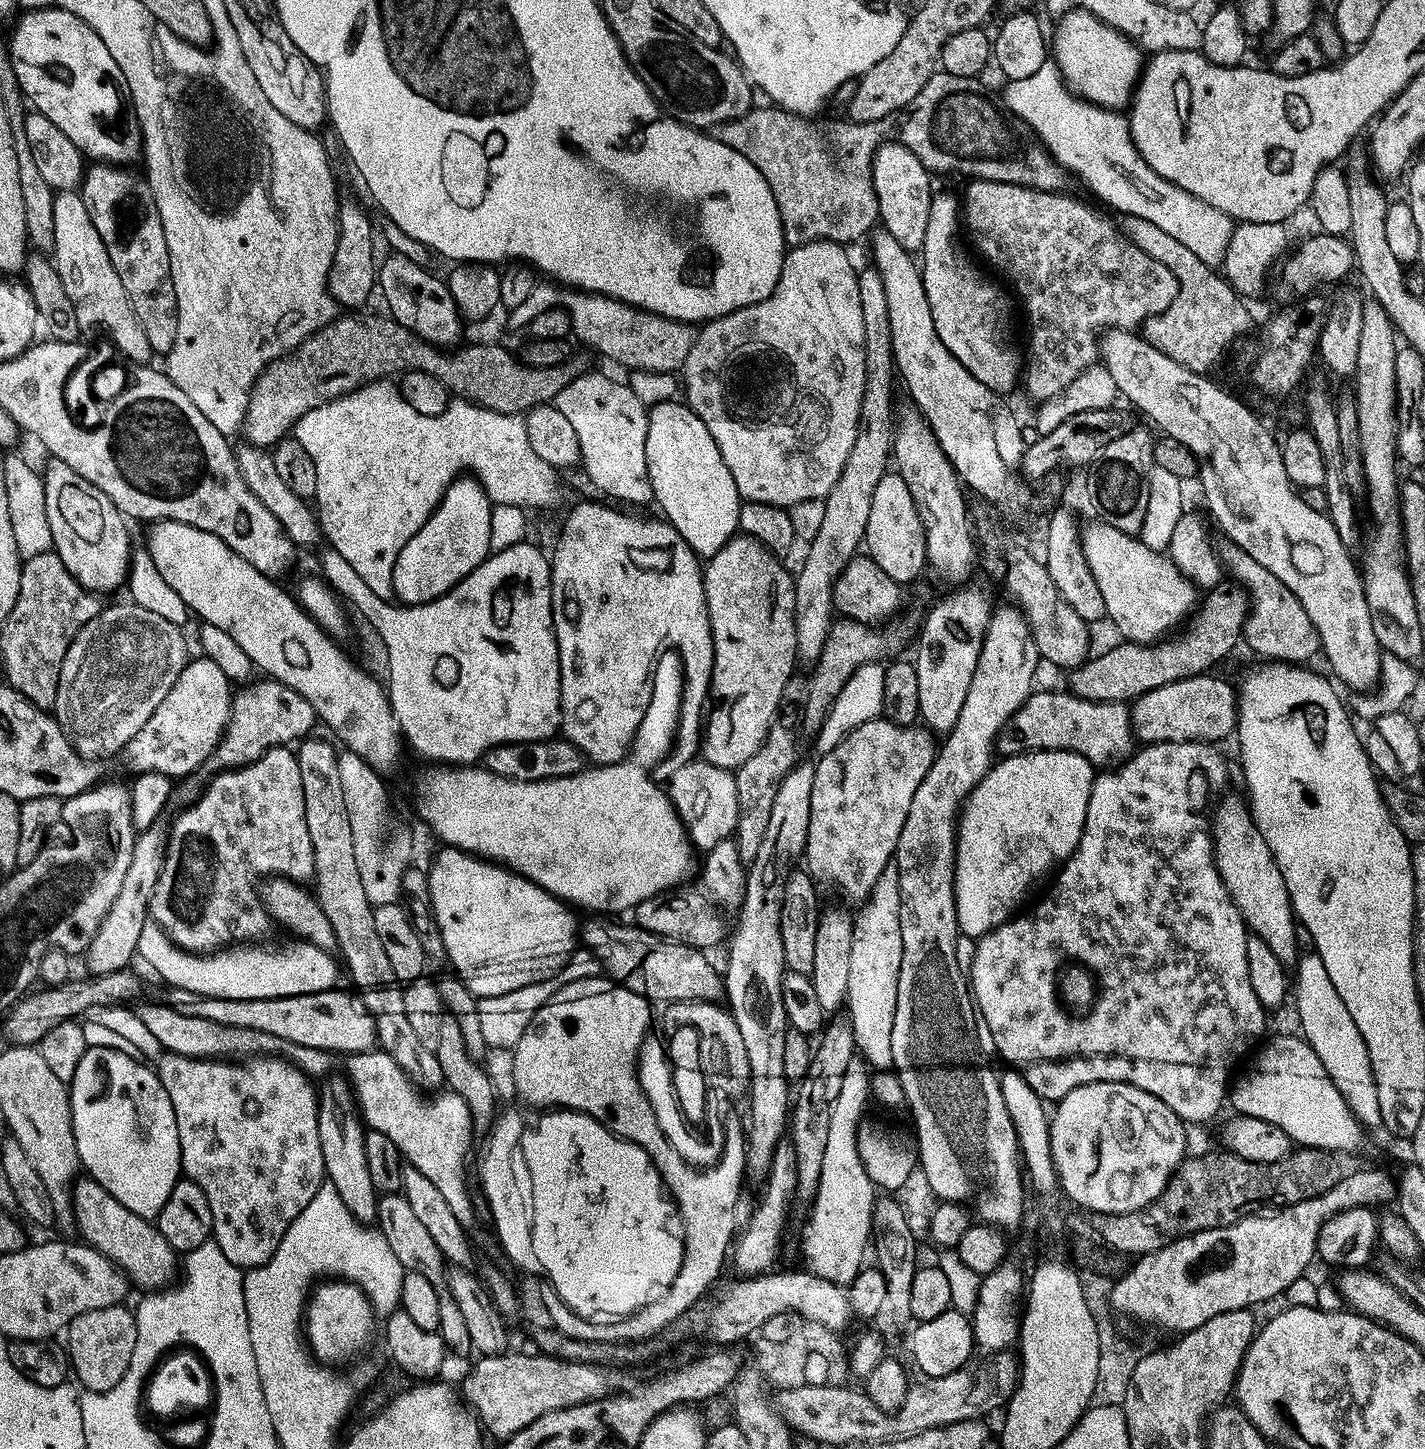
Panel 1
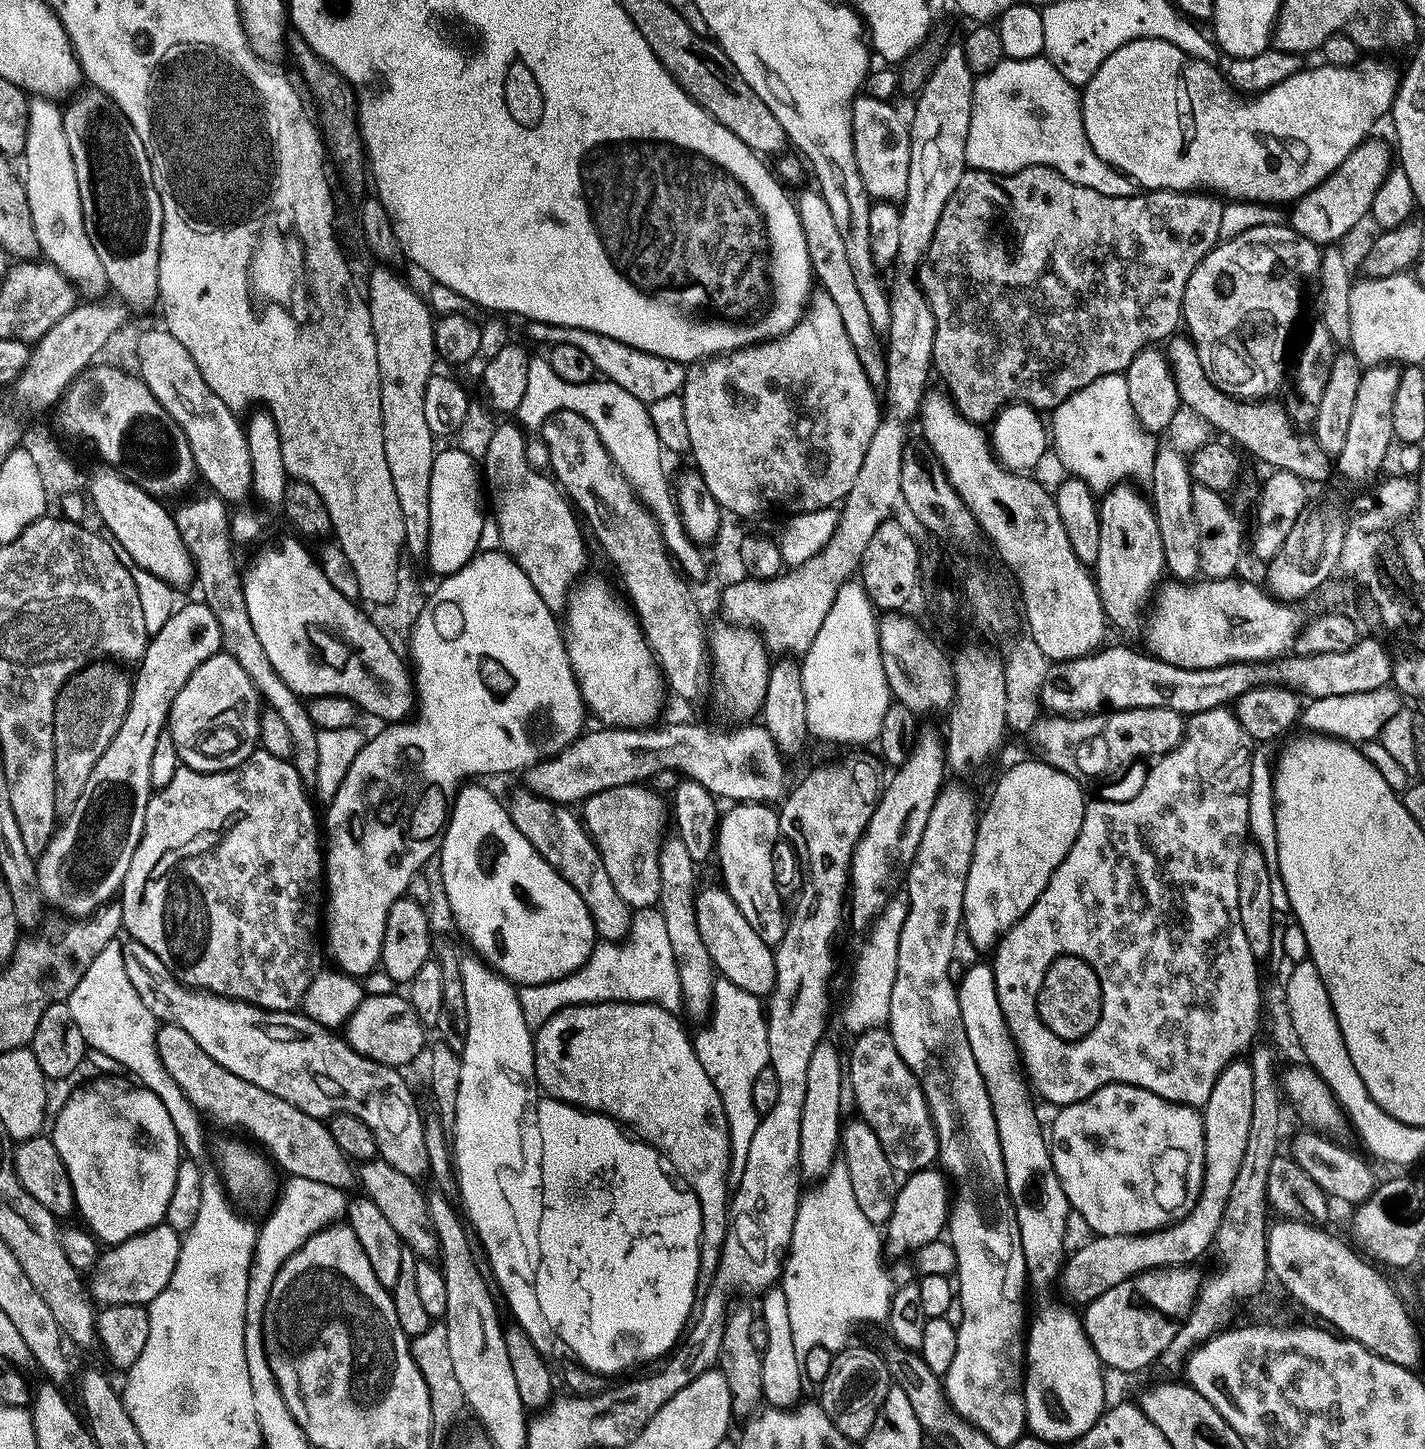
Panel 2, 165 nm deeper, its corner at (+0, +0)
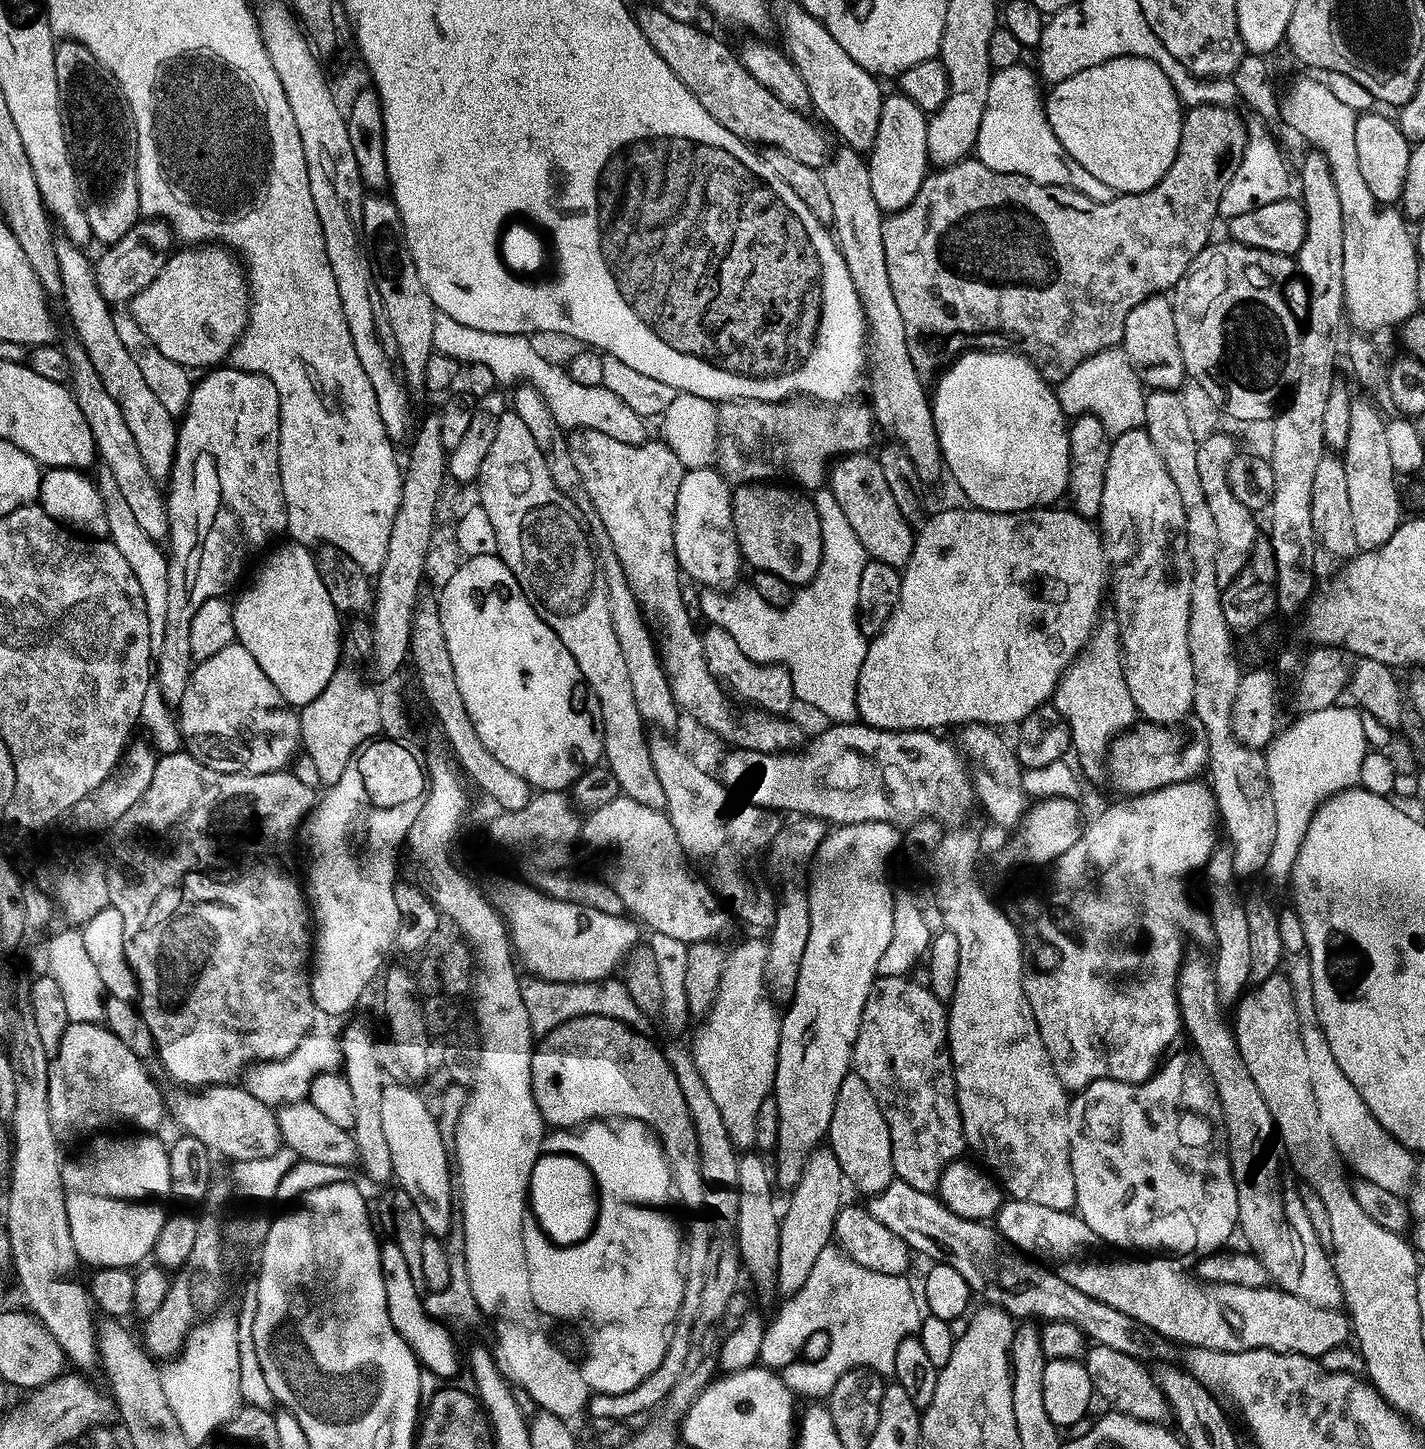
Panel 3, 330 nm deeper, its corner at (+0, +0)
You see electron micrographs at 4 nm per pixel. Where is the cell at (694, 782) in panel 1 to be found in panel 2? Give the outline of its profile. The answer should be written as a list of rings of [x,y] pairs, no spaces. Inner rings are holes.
[[[644,784],[599,791],[582,802],[580,816],[601,854],[618,895],[632,909],[655,907],[661,894],[660,849],[670,810],[666,800]]]

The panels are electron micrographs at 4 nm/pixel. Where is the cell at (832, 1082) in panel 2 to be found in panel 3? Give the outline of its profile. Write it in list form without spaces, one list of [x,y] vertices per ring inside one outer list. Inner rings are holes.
[[[817,1146],[806,1158],[798,1182],[790,1189],[792,1196],[788,1205],[783,1205],[780,1216],[780,1249],[778,1250],[778,1274],[776,1286],[781,1297],[793,1296],[810,1276],[818,1254],[829,1247],[833,1239],[836,1215],[842,1207],[840,1191],[846,1188],[846,1181],[838,1166],[838,1158],[827,1146]]]

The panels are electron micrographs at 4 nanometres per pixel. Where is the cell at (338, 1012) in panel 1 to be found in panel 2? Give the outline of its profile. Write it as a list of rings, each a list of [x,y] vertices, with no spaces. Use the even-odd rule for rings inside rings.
[[[384,992],[381,996],[365,995],[364,1001],[354,1010],[346,1025],[346,1039],[350,1047],[358,1050],[366,1058],[374,1062],[405,1066],[424,1048],[424,1032],[426,1025],[418,1018],[414,1006],[407,995],[391,996]]]

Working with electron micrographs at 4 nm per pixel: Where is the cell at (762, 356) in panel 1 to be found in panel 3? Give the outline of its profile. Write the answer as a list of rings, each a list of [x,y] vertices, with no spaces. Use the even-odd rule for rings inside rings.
[[[811,398],[721,403],[716,414],[720,427],[719,471],[736,486],[784,475],[793,476],[801,489],[819,489],[830,472],[828,460],[835,461],[872,448],[873,409],[859,408],[852,403],[856,402],[830,404]]]

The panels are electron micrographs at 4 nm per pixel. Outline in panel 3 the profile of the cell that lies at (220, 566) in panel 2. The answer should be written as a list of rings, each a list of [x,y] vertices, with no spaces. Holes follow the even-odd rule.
[[[65,236],[57,237],[55,253],[58,254],[61,291],[76,292],[79,288],[90,288],[90,292],[76,304],[76,310],[70,320],[76,327],[75,339],[90,354],[90,362],[94,362],[94,370],[98,370],[98,378],[102,378],[102,386],[106,386],[106,394],[118,402],[118,410],[122,410],[122,418],[126,418],[126,426],[130,426],[130,434],[134,434],[134,442],[138,442],[138,451],[142,454],[142,462],[146,462],[146,470],[157,482],[164,482],[172,475],[172,464],[176,461],[177,417],[162,406],[152,390],[142,378],[138,365],[130,358],[129,351],[122,346],[114,328],[114,318],[110,305],[102,298],[100,288],[96,286],[95,267],[93,261],[83,253],[84,250]]]

